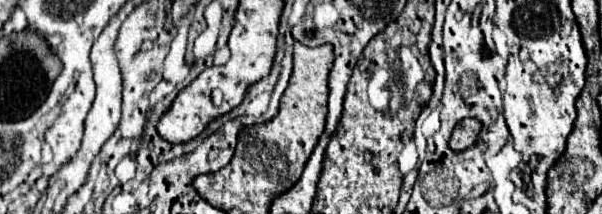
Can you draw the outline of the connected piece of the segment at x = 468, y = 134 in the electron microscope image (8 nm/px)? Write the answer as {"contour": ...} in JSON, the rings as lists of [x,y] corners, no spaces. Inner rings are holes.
{"contour":[[[475,118],[464,119],[457,128],[453,128],[453,134],[449,138],[449,146],[457,152],[461,150],[467,150],[469,146],[475,144],[477,140],[477,134],[481,130],[481,123]],[[477,124],[477,126],[473,126]]]}

